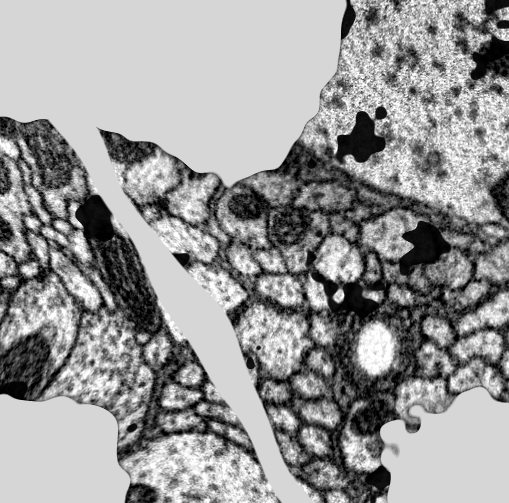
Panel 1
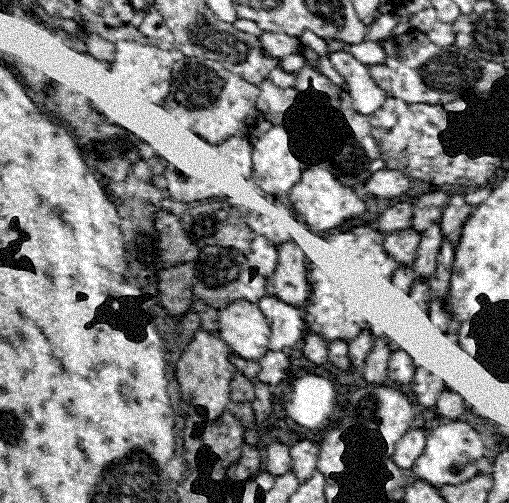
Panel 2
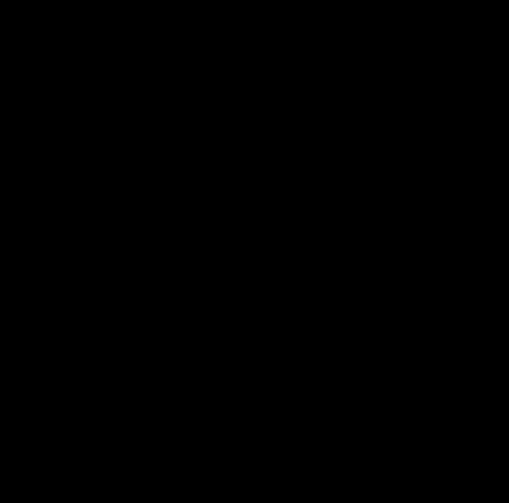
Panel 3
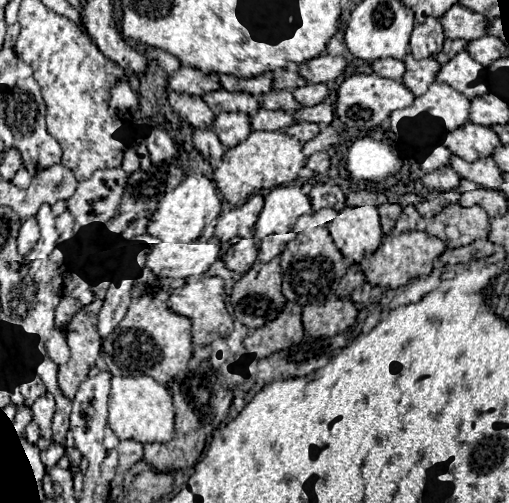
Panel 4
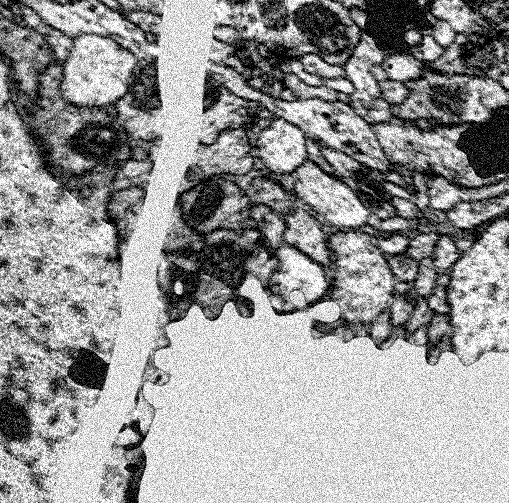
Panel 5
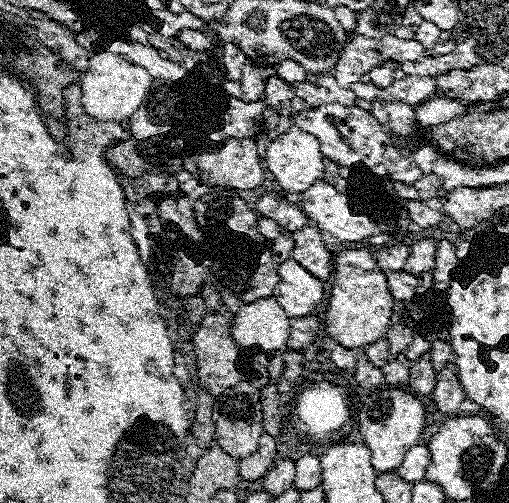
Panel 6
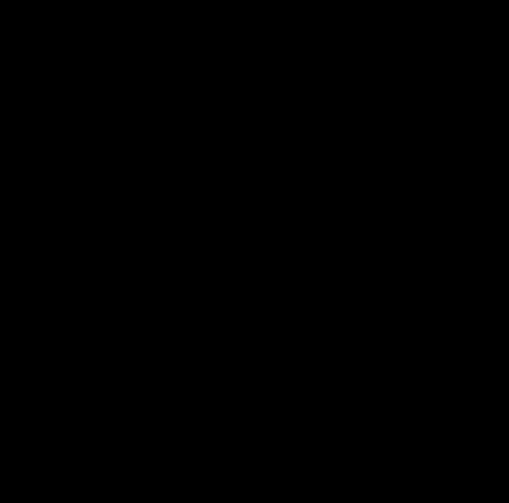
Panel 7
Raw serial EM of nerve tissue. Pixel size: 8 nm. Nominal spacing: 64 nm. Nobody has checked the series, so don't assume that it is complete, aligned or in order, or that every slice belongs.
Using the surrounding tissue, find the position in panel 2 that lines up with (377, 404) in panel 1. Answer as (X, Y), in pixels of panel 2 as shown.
(355, 408)

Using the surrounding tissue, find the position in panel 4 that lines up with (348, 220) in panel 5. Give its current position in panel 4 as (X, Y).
(208, 192)

